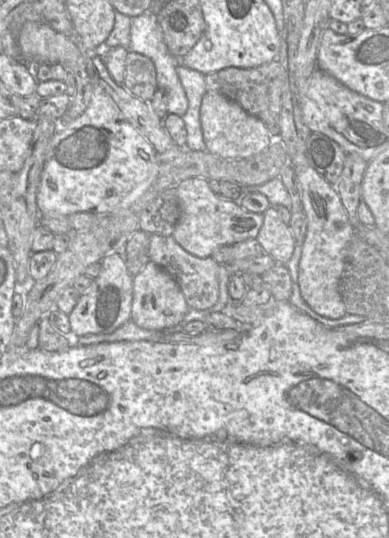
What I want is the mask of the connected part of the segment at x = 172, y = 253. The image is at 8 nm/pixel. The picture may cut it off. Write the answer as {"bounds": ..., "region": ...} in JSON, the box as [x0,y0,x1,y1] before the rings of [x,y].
{"bounds":[148,234,225,310],"region":[[[151,234],[150,235],[150,241],[149,241],[148,255],[149,255],[149,259],[150,259],[151,262],[157,264],[159,267],[161,267],[162,269],[164,269],[177,282],[177,284],[179,285],[182,293],[184,294],[184,297],[186,299],[186,302],[187,302],[187,305],[188,305],[189,309],[206,310],[206,309],[209,309],[209,308],[211,308],[212,306],[214,306],[216,304],[216,302],[217,302],[217,300],[219,298],[219,266],[225,266],[225,265],[218,264],[211,257],[199,258],[199,257],[196,257],[196,256],[190,254],[189,252],[187,252],[186,250],[184,250],[174,240],[174,238],[171,235],[170,236],[163,236],[163,235],[160,235],[160,234]]]}

